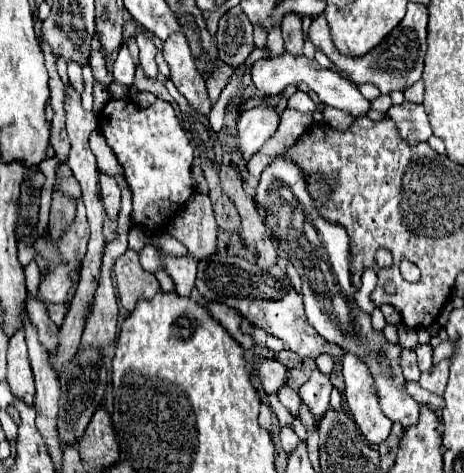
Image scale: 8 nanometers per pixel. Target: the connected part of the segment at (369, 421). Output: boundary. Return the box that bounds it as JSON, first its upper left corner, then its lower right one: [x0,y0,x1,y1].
[342,353,392,445]

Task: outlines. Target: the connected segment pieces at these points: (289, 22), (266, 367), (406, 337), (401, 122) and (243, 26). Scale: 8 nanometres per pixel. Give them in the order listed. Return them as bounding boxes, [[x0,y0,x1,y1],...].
[[282,13,304,55],[258,359,290,395],[398,323,418,349],[388,101,432,145],[216,5,254,67]]

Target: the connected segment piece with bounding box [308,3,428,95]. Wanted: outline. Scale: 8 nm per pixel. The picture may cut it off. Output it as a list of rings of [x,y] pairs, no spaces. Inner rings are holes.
[[[408,3],[406,17],[386,35],[386,39],[374,47],[374,51],[368,51],[362,57],[348,57],[342,55],[332,41],[332,33],[326,21],[326,15],[320,13],[312,19],[312,25],[308,29],[308,37],[316,49],[320,49],[340,71],[344,71],[352,83],[372,83],[380,89],[382,95],[388,95],[392,91],[406,91],[422,77],[424,67],[424,55],[426,55],[426,25],[428,25],[428,9],[418,3]]]

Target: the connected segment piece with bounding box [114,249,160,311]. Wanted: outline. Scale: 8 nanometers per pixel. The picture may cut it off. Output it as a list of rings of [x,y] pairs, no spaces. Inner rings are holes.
[[[128,249],[124,255],[116,259],[114,273],[116,273],[118,297],[126,311],[132,311],[140,297],[148,299],[160,291],[156,277],[150,271],[142,269],[138,253],[132,249]]]

